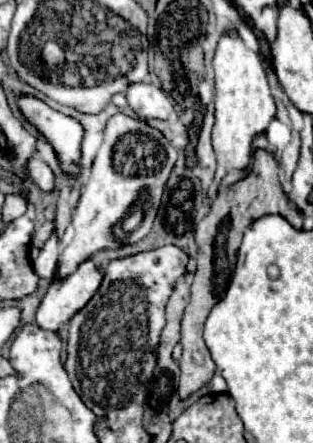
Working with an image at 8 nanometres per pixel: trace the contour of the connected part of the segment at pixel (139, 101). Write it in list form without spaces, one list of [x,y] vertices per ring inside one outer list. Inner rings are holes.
[[[132,84],[126,96],[128,96],[130,108],[142,120],[148,120],[148,118],[166,120],[174,112],[174,104],[170,96],[154,84]]]

